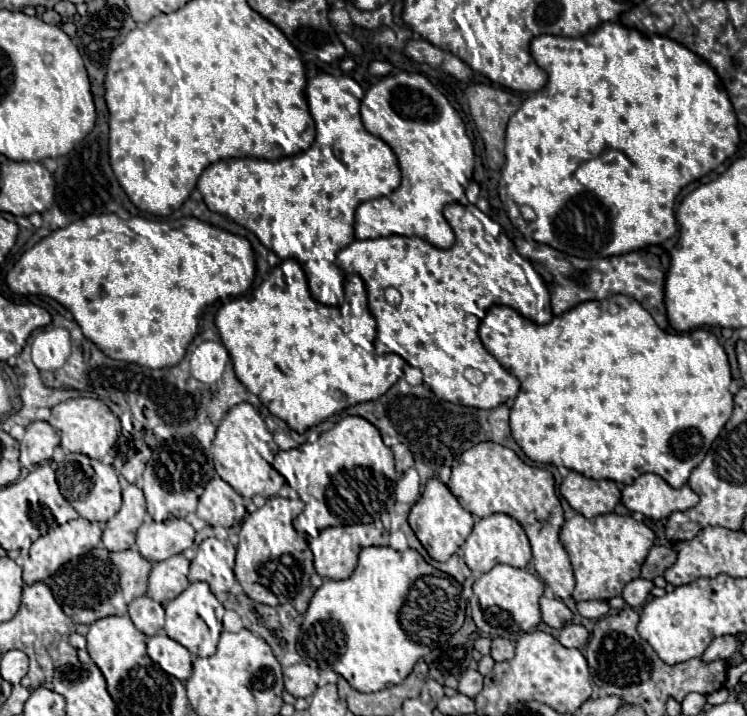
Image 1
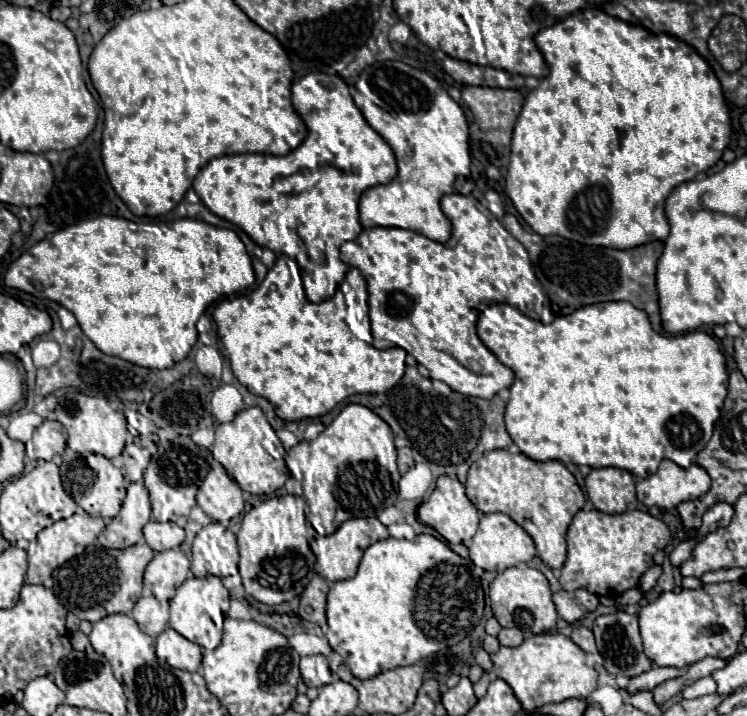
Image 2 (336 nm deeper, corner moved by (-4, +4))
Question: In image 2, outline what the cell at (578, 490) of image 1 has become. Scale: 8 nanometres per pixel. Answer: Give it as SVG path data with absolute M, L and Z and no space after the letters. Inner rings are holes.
M597 468L585 478L585 492L593 506L605 514L621 514L635 504L635 478L627 470Z

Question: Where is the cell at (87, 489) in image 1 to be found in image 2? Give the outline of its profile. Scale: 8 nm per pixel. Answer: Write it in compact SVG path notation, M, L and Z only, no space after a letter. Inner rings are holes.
M67 450L63 454L61 464L61 476L65 480L67 492L73 496L73 500L89 514L89 516L101 516L101 518L113 518L119 514L121 504L125 500L125 478L119 468L111 464L105 456L99 454L77 454Z

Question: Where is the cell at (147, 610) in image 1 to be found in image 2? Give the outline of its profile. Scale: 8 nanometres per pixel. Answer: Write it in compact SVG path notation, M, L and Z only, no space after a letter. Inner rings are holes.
M143 585L143 593L141 598L137 600L131 616L135 618L135 622L139 624L139 628L149 634L151 638L157 638L159 632L163 632L167 628L167 614L161 610L161 604L155 600L155 596Z

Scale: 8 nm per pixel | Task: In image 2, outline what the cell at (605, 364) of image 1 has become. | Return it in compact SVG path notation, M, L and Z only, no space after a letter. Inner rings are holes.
M605 302L605 304L593 304L593 306L583 306L575 310L573 314L558 315L551 324L541 324L537 320L527 318L521 314L517 308L511 308L509 304L489 304L479 320L477 320L477 334L481 342L499 358L501 364L509 366L515 372L515 382L511 384L511 398L505 408L505 426L513 442L519 446L519 450L529 456L531 460L537 462L547 462L547 460L561 460L563 464L573 462L577 466L585 464L591 468L621 468L629 470L631 474L639 478L647 478L657 472L657 466L663 458L669 458L677 462L681 468L689 468L695 460L695 456L703 450L707 440L711 438L715 420L719 418L723 400L727 396L727 368L725 368L725 358L717 346L717 342L707 336L701 330L693 330L689 334L679 334L679 336L661 336L653 332L649 318L643 310L635 308L631 302Z

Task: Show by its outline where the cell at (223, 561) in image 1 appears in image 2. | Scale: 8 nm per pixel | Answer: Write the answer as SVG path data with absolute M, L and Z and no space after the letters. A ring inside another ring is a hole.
M211 522L207 526L203 526L195 540L193 540L193 548L191 548L191 572L197 576L197 578L203 578L203 576L233 576L237 574L237 562L239 562L239 552L237 552L237 540L235 540L235 534L221 526L219 522Z

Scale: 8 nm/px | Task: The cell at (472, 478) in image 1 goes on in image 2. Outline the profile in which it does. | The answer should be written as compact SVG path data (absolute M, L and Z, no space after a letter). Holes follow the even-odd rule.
M491 450L481 460L471 464L467 482L465 482L465 490L467 490L467 498L475 504L475 508L479 512L483 512L483 514L503 512L511 520L515 520L533 538L533 542L537 546L537 554L547 566L551 566L555 570L559 570L563 566L563 562L567 558L565 534L567 534L567 528L569 528L573 516L585 504L585 492L579 488L575 476L561 462L557 462L557 460L535 462L535 460L527 458L525 454L509 454L507 450Z

